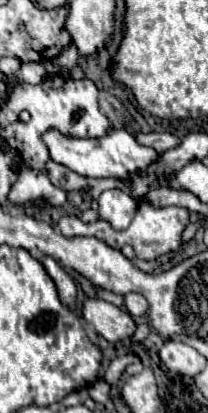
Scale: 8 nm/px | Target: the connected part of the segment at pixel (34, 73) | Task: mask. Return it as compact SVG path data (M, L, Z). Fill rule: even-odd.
M23 63L19 69L19 77L25 83L41 83L47 77L45 65L43 63Z

